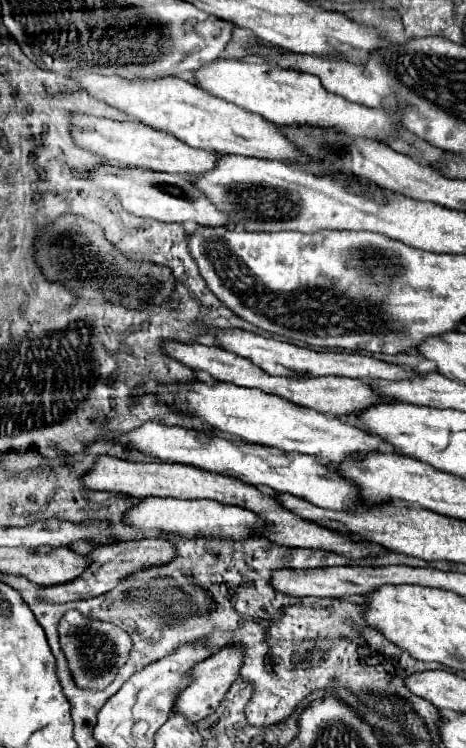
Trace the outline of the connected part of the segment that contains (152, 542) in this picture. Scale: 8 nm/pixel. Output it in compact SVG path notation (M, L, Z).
M147 538L147 540L139 540L139 542L121 542L115 546L101 546L101 548L95 548L95 552L91 550L89 558L93 560L93 564L77 580L59 584L59 586L51 586L51 588L41 588L39 594L47 602L73 602L73 600L81 600L81 598L95 598L95 596L111 592L119 584L119 580L127 578L129 574L147 570L153 566L169 564L175 556L177 556L177 550L169 538Z

